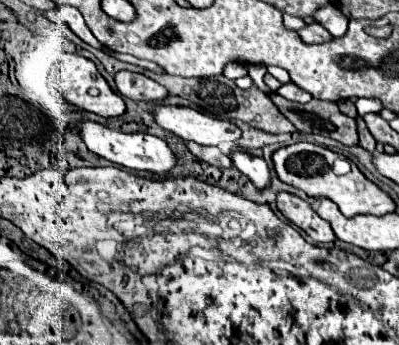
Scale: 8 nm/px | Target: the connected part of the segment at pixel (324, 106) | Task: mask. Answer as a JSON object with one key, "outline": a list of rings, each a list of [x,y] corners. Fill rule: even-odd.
{"outline":[[[269,92],[269,98],[299,132],[321,134],[345,146],[355,146],[359,142],[355,120],[345,116],[335,102],[311,100],[307,104],[299,104],[279,96],[277,92]]]}

